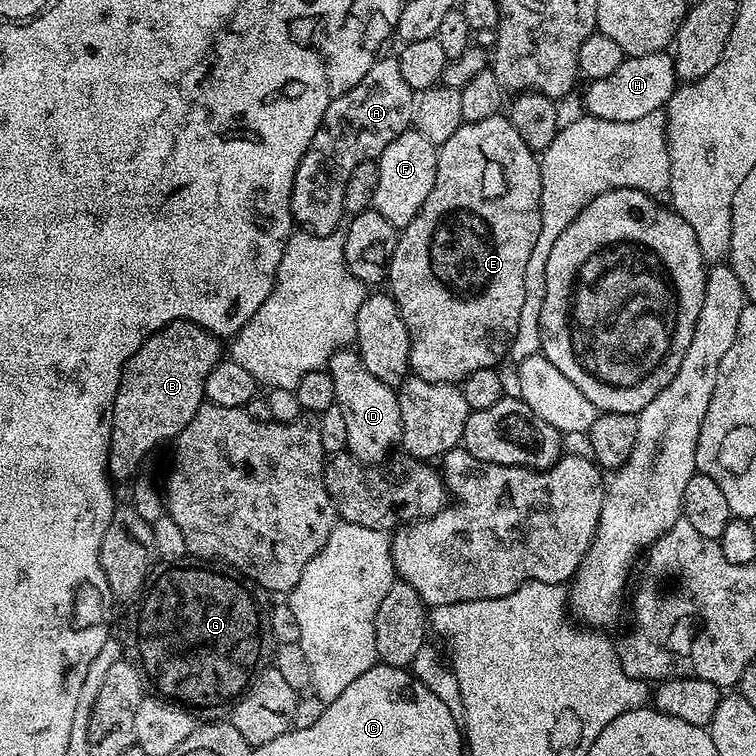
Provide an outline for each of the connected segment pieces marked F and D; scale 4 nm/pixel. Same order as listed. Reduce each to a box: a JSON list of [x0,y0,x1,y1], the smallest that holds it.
[[372,130,437,230],[326,350,402,464]]

